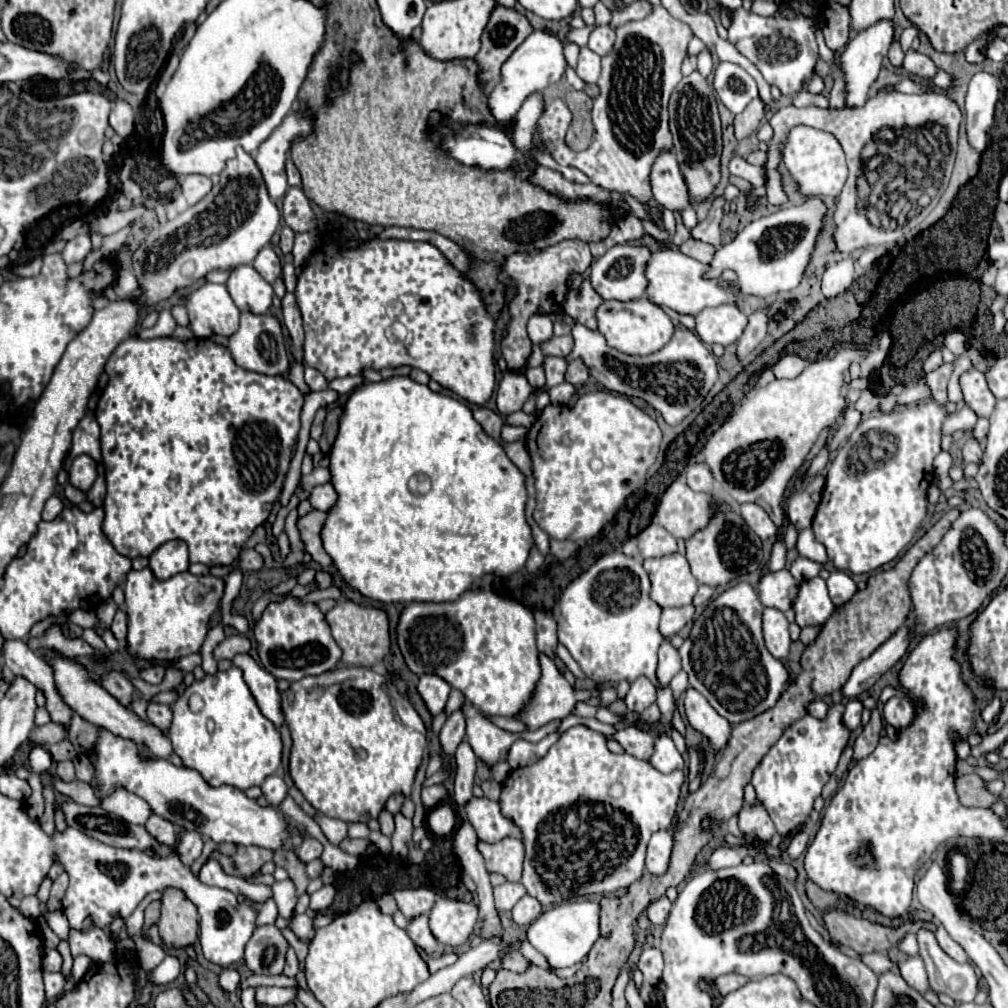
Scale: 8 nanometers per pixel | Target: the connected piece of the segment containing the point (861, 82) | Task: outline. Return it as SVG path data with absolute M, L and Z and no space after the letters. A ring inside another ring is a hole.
M878 21L878 25L870 25L870 29L864 29L862 33L856 33L856 37L850 39L850 43L844 47L840 55L840 65L846 73L846 105L848 107L862 107L866 103L866 93L870 85L876 81L878 71L882 67L884 57L888 55L888 49L894 39L894 21Z

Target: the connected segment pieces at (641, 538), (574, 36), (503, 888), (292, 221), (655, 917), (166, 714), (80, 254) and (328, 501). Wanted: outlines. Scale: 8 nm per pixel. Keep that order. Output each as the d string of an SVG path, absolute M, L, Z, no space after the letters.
M656 523L648 525L638 535L638 547L640 547L640 553L642 553L644 559L648 559L648 557L664 557L664 555L670 555L670 553L678 551L676 539Z
M588 25L584 29L574 29L574 31L568 33L568 39L574 41L574 43L578 43L582 47L582 45L586 45L586 41L588 41L588 37L590 37L592 31L594 31L594 25Z
M504 883L500 887L494 887L496 909L498 911L510 911L524 895L526 895L526 889L522 883Z
M290 187L284 195L282 217L292 231L314 231L316 229L316 215L310 207L310 201L302 193L300 187Z
M658 899L646 909L646 917L652 921L652 925L666 925L666 917L670 915L672 903L668 899Z
M150 703L148 705L148 719L158 729L168 731L170 721L172 721L172 707L170 705L160 705L160 703Z
M78 235L74 239L70 239L62 251L62 257L66 261L66 265L72 265L72 263L82 263L84 257L92 251L92 245L90 245L90 235Z
M316 485L312 487L308 501L318 511L328 511L336 503L336 491L332 485Z

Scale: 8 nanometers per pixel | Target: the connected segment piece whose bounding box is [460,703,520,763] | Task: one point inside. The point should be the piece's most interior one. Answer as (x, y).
(490, 743)

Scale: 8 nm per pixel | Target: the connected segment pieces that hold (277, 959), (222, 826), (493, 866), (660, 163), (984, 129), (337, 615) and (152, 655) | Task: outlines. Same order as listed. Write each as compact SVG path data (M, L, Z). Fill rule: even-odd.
M262 925L246 945L246 965L256 975L280 975L286 961L288 941L276 925Z
M100 729L100 737L92 755L96 773L90 785L100 797L124 787L142 797L156 815L182 825L188 831L198 831L216 843L258 845L270 851L298 851L302 841L310 837L306 829L284 819L276 807L260 807L254 799L248 799L240 789L230 785L210 787L194 769L174 767L166 759L142 759L134 741L116 737L106 729Z
M504 837L496 843L478 841L478 851L484 857L488 873L500 873L508 881L520 881L524 861L524 845L520 839Z
M662 149L662 153L658 153L658 157L654 159L654 165L650 171L650 187L652 187L654 199L660 205L664 205L668 211L692 207L684 177L670 149Z
M976 73L970 81L968 93L966 93L966 137L974 151L982 153L988 143L988 129L994 125L994 107L998 103L998 79L992 73Z
M344 601L326 613L326 621L330 625L334 641L342 649L342 665L374 667L388 655L388 651L390 651L388 617L382 609L362 607L352 601Z
M148 567L142 571L132 569L126 577L124 595L126 595L126 613L128 613L128 637L126 637L128 653L142 661L166 661L168 665L174 665L176 661L180 661L190 653L200 653L208 633L210 615L218 609L220 599L224 595L224 579L214 575L196 577L184 571L166 581L158 581Z

